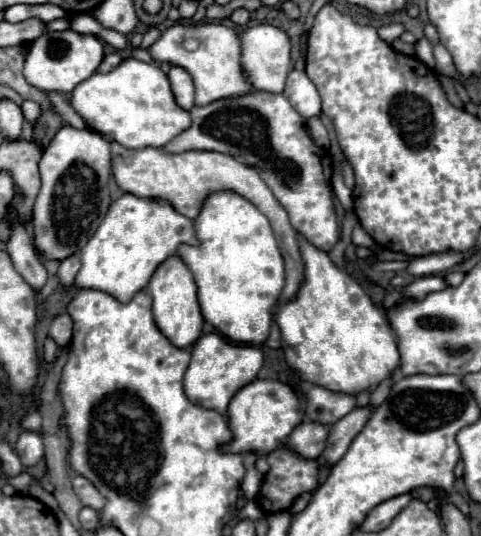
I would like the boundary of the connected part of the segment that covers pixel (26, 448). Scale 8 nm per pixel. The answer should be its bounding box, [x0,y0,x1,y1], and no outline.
[16,432,44,466]

